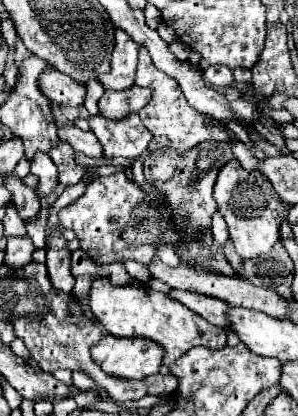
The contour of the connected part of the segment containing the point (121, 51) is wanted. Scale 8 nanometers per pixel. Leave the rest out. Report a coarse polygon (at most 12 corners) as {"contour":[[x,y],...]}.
{"contour":[[116,29],[110,71],[100,77],[104,89],[132,87],[138,45]]}

